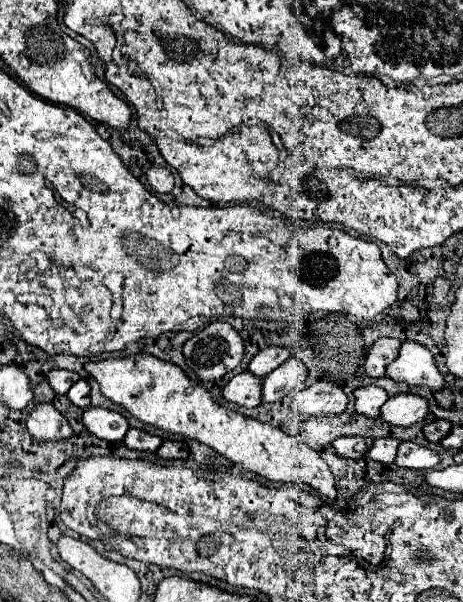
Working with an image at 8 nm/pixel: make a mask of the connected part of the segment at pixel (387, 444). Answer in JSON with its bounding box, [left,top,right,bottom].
[366,438,398,464]

